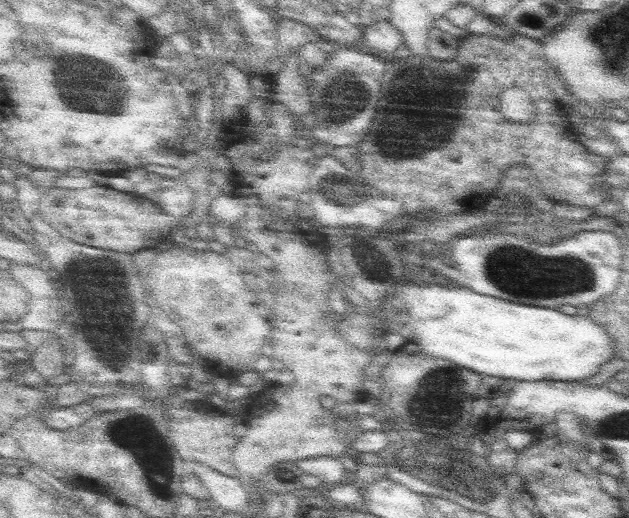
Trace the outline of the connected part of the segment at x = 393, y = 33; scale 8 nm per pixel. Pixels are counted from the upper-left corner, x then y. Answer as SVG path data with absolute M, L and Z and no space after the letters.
M390 21L375 22L363 28L363 46L380 55L392 58L394 51L403 45L403 35Z

